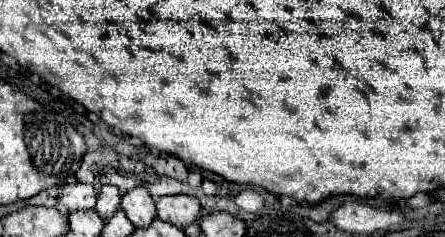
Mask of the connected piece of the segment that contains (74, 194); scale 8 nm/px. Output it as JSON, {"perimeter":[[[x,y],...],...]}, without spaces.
{"perimeter":[[[66,183],[62,185],[62,195],[58,197],[58,203],[66,211],[80,211],[80,209],[94,209],[96,205],[96,189],[86,183]]]}

